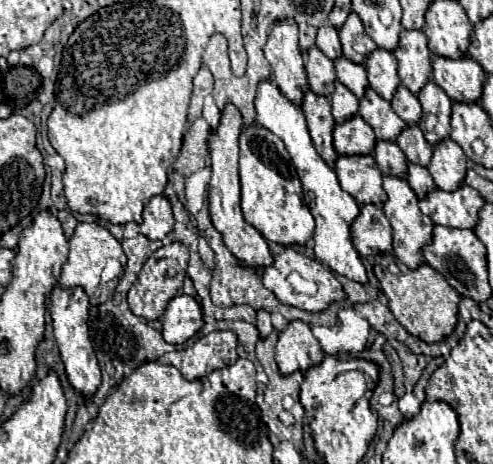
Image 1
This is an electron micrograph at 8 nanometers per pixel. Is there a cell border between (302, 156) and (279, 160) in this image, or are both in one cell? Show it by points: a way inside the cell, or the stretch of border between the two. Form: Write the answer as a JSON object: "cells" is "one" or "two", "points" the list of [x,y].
{"cells":"two","points":[[273,134],[279,136],[285,143],[287,152],[291,155],[291,160],[302,185]]}

